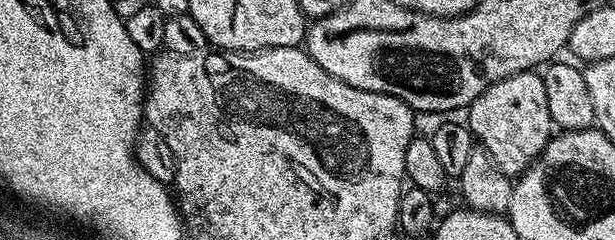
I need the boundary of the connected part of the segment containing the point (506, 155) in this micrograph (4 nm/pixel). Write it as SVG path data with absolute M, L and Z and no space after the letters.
M537 70L521 71L512 77L504 77L496 81L480 97L470 102L468 108L468 126L480 144L481 150L487 151L500 173L517 177L523 175L530 168L530 164L538 158L538 154L546 148L555 130L552 113L548 113L548 96L544 93L544 81Z

